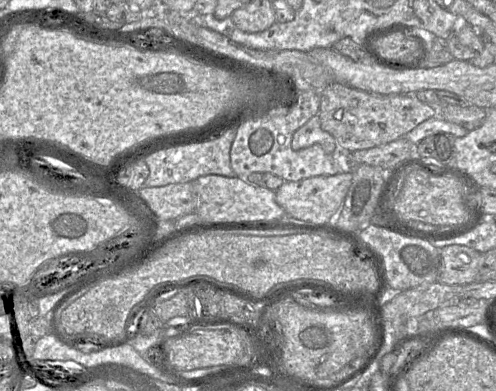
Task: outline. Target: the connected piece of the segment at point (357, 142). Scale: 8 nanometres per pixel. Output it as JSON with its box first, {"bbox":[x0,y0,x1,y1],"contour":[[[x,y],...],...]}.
{"bbox":[317,82,437,152],"contour":[[[333,82],[321,91],[317,116],[321,129],[332,135],[341,148],[350,152],[370,149],[404,137],[420,123],[437,117],[434,108],[421,102],[415,93],[382,95]]]}

